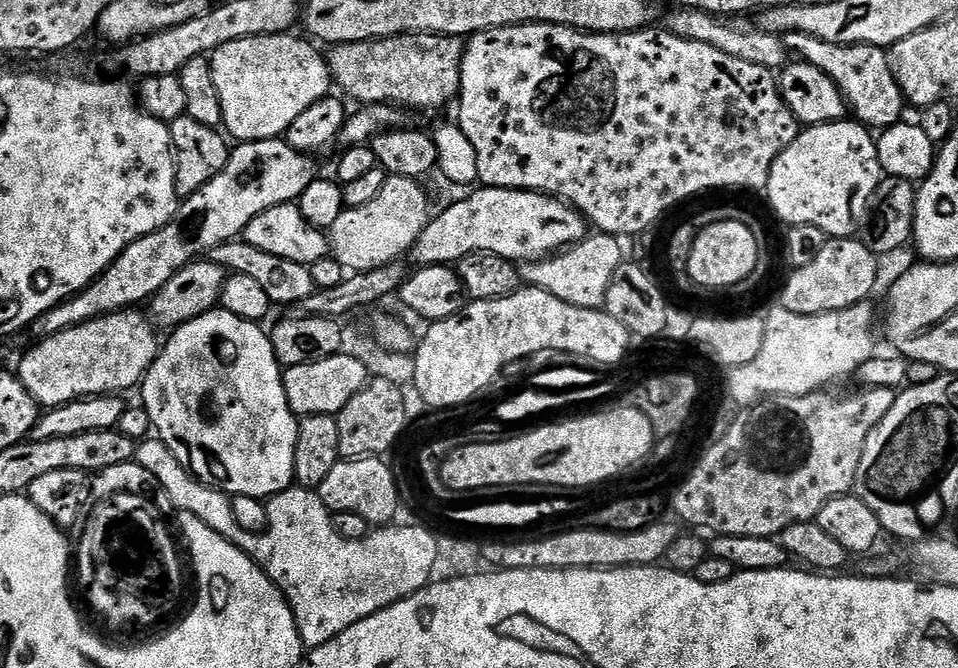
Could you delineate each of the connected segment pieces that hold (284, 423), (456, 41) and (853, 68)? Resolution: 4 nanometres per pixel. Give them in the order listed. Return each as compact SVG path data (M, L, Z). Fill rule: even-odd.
M213 310L194 318L190 322L181 324L171 333L167 341L163 341L156 360L150 370L142 378L144 389L144 409L150 414L155 435L164 441L164 445L172 451L179 460L185 461L193 476L209 487L219 489L230 497L250 495L258 500L267 501L279 492L284 492L293 487L296 478L296 443L298 442L298 417L292 411L290 402L286 398L284 389L284 374L282 365L276 359L276 352L267 331L263 332L259 323L243 320L234 314L223 310Z
M411 32L400 36L398 46L383 44L381 40L378 40L378 46L366 46L366 68L358 66L358 48L350 52L333 47L327 53L326 59L328 69L332 74L338 74L334 81L335 87L341 88L339 91L349 101L357 100L357 105L410 104L414 108L440 108L451 100L453 103L459 97L460 71L465 47L465 41L458 36L439 36L436 32Z
M789 32L783 41L789 53L797 52L800 55L797 57L803 63L818 66L818 70L822 70L839 85L851 115L865 128L883 130L901 123L903 116L900 115L906 109L904 91L896 80L892 61L885 49L869 44L831 44L801 32Z

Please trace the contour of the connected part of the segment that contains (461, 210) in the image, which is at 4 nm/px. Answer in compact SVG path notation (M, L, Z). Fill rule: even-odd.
M477 187L469 196L433 215L410 253L417 265L455 265L463 256L493 252L513 262L535 262L579 244L590 232L583 212L546 192Z

